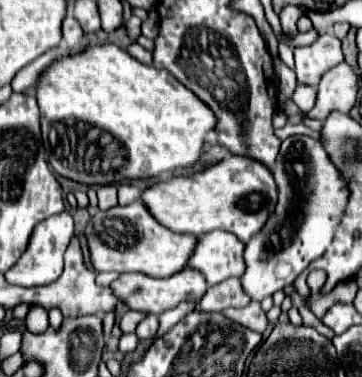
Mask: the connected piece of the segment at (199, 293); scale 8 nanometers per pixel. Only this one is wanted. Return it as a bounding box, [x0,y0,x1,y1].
[111,267,209,315]

